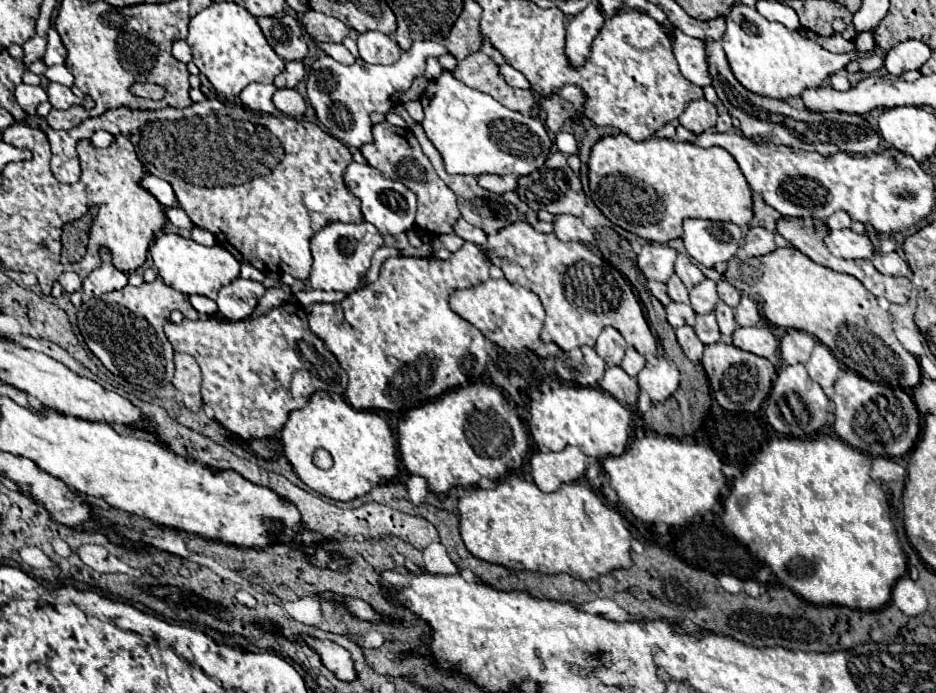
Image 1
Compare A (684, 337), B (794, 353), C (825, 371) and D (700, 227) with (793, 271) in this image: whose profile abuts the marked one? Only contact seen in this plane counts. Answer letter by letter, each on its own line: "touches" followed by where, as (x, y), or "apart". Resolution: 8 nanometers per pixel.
A: apart
B: touches (802, 330)
C: touches (833, 353)
D: touches (731, 256)

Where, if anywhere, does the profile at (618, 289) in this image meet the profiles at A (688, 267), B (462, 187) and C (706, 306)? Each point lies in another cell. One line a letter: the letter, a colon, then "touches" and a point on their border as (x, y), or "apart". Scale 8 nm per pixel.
A: apart
B: touches (503, 227)
C: apart

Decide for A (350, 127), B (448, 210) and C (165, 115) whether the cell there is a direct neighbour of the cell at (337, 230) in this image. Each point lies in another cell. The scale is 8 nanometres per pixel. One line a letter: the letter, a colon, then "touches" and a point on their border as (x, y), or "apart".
A: apart
B: apart
C: touches (319, 230)

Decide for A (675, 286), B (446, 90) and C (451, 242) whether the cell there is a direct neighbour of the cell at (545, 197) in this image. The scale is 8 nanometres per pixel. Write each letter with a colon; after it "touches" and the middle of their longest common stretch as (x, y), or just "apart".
A: apart
B: touches (537, 169)
C: apart

